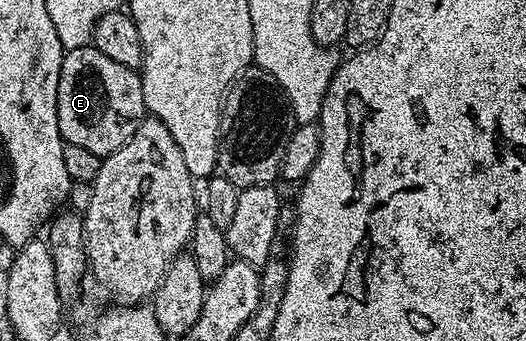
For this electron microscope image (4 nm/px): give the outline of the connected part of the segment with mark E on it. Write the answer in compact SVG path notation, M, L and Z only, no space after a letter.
M91 44L67 51L60 65L56 93L58 128L65 143L86 148L102 160L118 152L146 117L140 79L137 71L110 60Z

